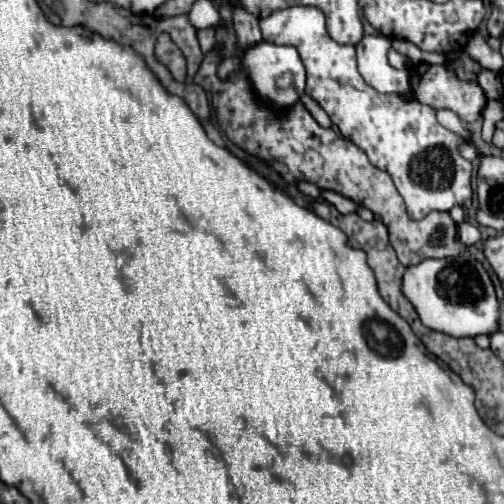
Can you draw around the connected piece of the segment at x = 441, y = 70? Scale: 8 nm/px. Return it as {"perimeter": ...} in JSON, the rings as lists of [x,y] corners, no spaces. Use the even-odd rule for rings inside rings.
{"perimeter":[[[417,64],[411,68],[411,88],[415,92],[415,98],[423,104],[429,104],[433,108],[445,108],[455,112],[463,124],[473,124],[479,116],[481,110],[485,108],[485,92],[477,82],[467,82],[459,80],[451,68],[439,66],[439,64]]]}

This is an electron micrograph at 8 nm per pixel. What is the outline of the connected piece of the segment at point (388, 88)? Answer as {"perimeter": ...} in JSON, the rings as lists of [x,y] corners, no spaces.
{"perimeter":[[[363,36],[357,48],[357,64],[359,72],[369,86],[379,92],[409,92],[409,72],[397,70],[387,62],[387,50],[391,48],[391,40],[385,36]]]}

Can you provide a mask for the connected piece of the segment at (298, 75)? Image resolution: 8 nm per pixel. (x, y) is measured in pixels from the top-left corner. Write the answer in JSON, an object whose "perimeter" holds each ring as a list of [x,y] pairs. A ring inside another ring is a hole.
{"perimeter":[[[259,42],[257,46],[253,46],[245,52],[243,68],[249,72],[253,88],[261,96],[261,100],[269,100],[269,104],[273,104],[273,108],[277,108],[277,110],[283,110],[283,108],[289,108],[291,104],[295,104],[305,90],[305,68],[301,64],[301,58],[299,58],[297,50],[291,48],[291,46],[275,46],[271,42]],[[287,72],[293,74],[295,82],[289,88],[281,90],[281,88],[277,88],[275,80],[281,74],[287,74]]]}

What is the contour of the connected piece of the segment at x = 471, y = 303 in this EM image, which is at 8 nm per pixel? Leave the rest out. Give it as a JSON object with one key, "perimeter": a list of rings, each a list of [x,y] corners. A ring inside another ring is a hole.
{"perimeter":[[[459,256],[459,258],[443,258],[443,260],[427,258],[417,266],[409,266],[403,276],[403,294],[415,306],[421,322],[431,330],[445,332],[455,338],[463,338],[463,336],[475,338],[475,336],[493,334],[499,330],[499,312],[501,310],[499,310],[499,300],[497,300],[493,282],[491,282],[487,270],[473,258],[471,258],[471,264]]]}

